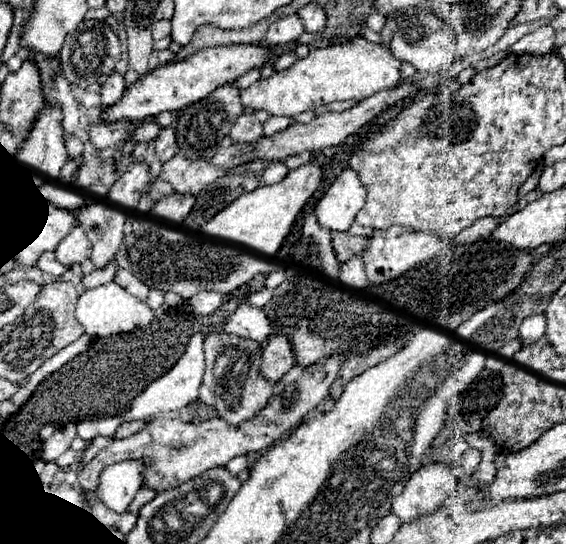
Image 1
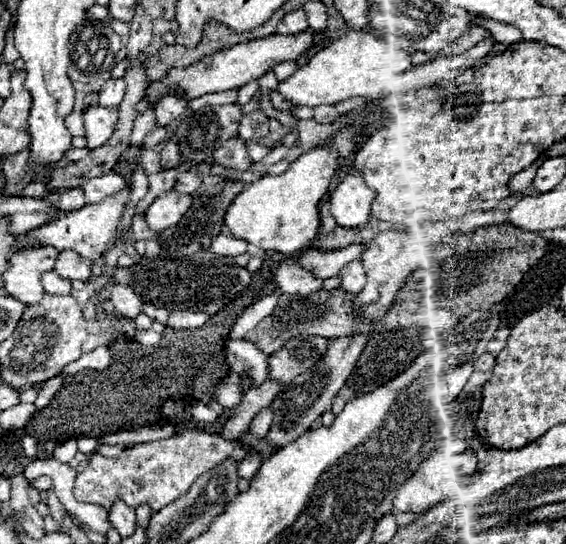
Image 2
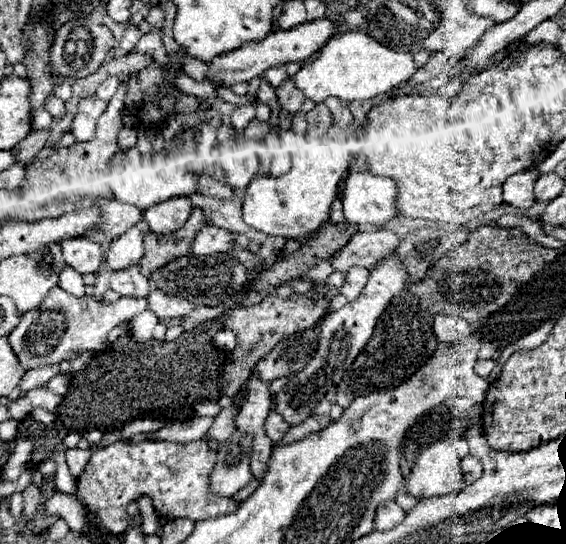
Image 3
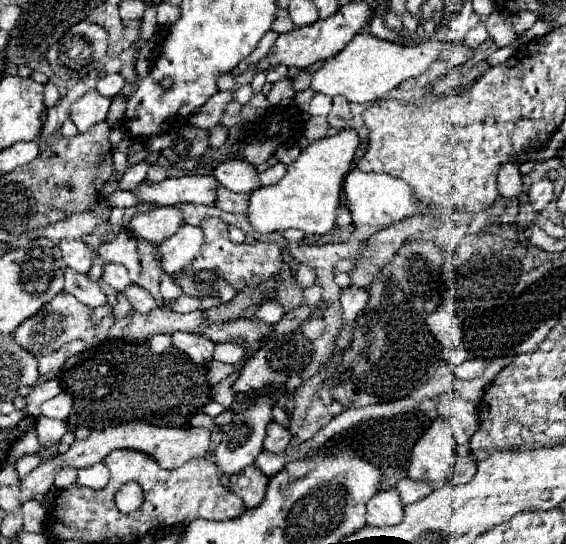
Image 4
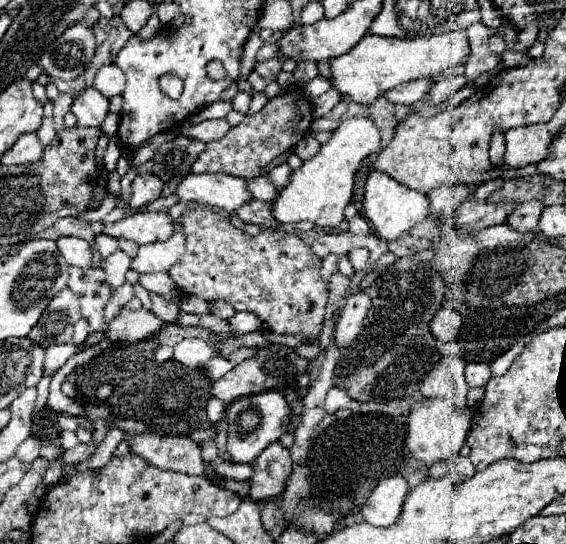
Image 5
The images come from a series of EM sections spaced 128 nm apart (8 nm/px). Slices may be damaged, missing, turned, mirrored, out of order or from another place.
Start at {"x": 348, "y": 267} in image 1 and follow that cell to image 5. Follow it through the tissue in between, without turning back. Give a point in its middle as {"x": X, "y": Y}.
{"x": 350, "y": 324}

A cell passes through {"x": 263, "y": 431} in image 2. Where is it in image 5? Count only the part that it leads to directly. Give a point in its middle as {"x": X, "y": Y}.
{"x": 271, "y": 471}

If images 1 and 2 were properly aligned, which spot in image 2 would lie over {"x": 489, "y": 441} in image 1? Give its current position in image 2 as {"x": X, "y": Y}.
{"x": 484, "y": 446}

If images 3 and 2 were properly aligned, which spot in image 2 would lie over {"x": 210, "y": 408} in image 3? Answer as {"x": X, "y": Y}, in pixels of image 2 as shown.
{"x": 206, "y": 414}

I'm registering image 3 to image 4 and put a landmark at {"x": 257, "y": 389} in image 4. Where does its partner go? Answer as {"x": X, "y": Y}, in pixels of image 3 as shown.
{"x": 262, "y": 388}

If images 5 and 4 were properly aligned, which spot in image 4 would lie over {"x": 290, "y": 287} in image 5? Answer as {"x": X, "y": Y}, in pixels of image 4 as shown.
{"x": 290, "y": 287}

